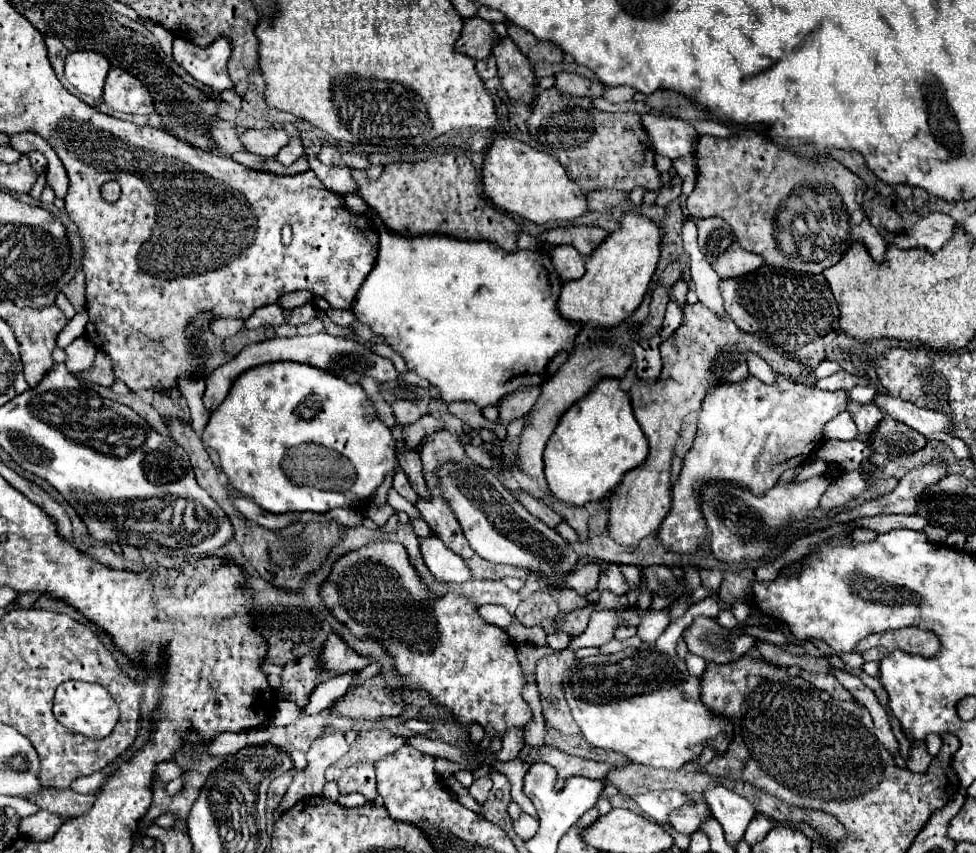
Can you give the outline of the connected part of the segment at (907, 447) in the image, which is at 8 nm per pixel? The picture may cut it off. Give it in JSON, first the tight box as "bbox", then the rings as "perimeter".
{"bbox":[865,416,927,456],"perimeter":[[[889,416],[881,420],[879,428],[869,440],[865,440],[875,452],[883,456],[903,456],[921,450],[927,444],[927,438],[903,422],[891,420]]]}

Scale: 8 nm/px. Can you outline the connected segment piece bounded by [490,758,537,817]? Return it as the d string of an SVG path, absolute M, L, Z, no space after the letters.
M519 758L507 762L493 760L490 765L508 778L511 783L512 800L520 806L521 810L530 816L537 817L534 804L523 793L523 779L529 765Z

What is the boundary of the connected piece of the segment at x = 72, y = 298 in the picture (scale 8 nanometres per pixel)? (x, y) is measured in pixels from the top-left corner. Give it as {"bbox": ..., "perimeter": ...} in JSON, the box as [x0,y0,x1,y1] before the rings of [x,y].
{"bbox":[63,272,85,312],"perimeter":[[[79,272],[73,278],[73,282],[63,288],[63,292],[65,292],[67,300],[75,306],[75,310],[83,312],[83,308],[85,308],[85,274]]]}

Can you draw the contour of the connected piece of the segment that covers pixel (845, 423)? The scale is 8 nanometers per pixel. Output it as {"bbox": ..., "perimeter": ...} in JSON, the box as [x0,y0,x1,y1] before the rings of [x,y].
{"bbox":[823,412,857,440],"perimeter":[[[841,412],[837,414],[827,426],[823,428],[823,438],[837,438],[837,440],[853,440],[857,438],[857,428],[855,422],[851,420],[851,412]]]}

